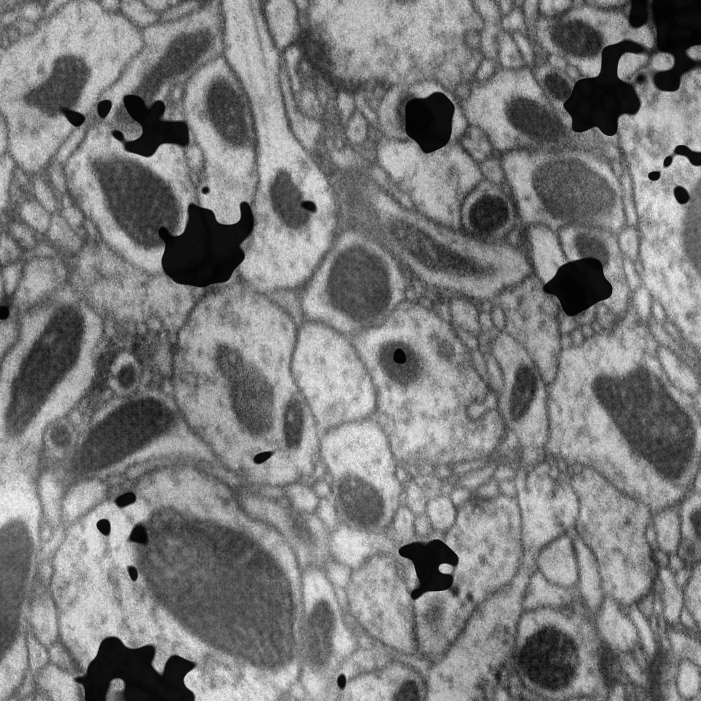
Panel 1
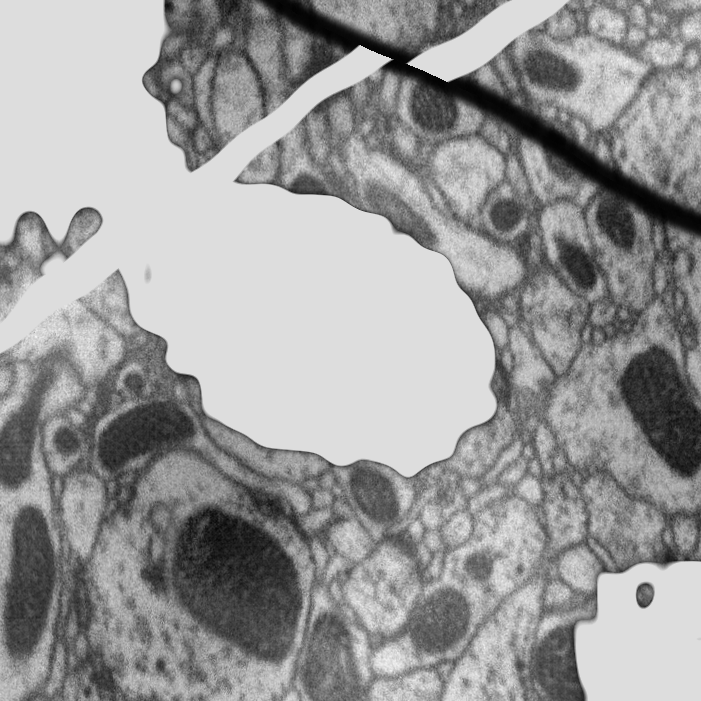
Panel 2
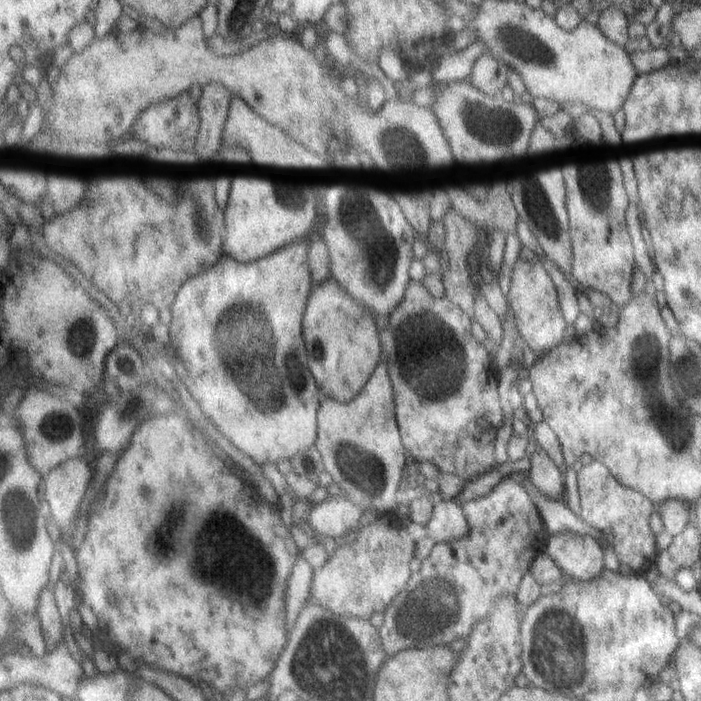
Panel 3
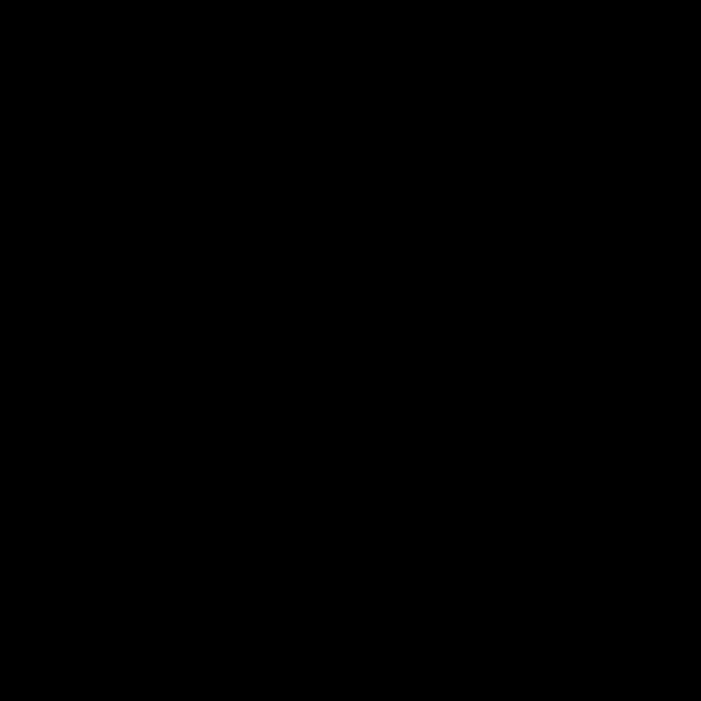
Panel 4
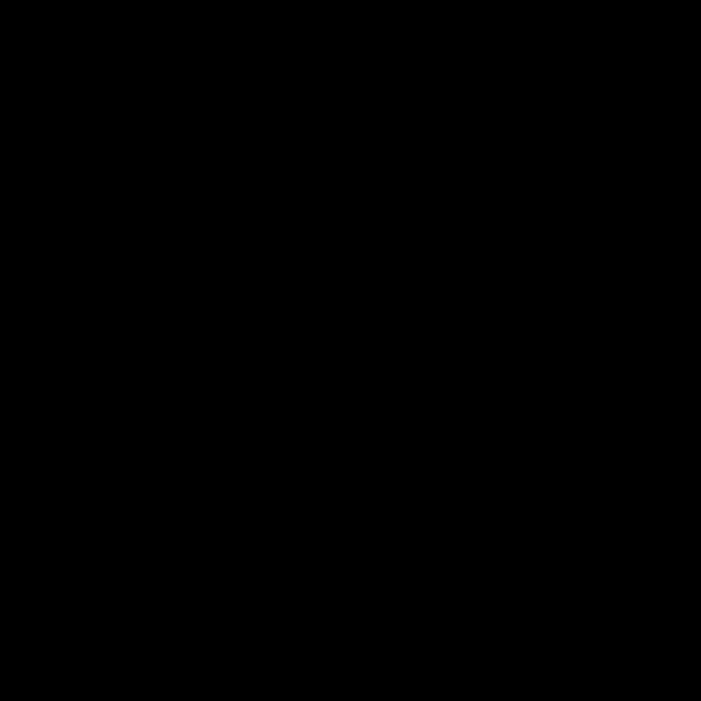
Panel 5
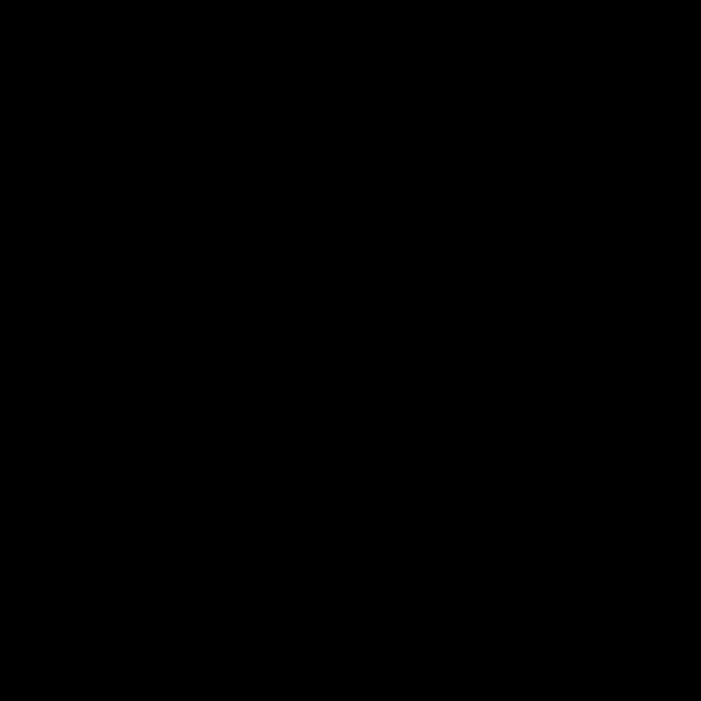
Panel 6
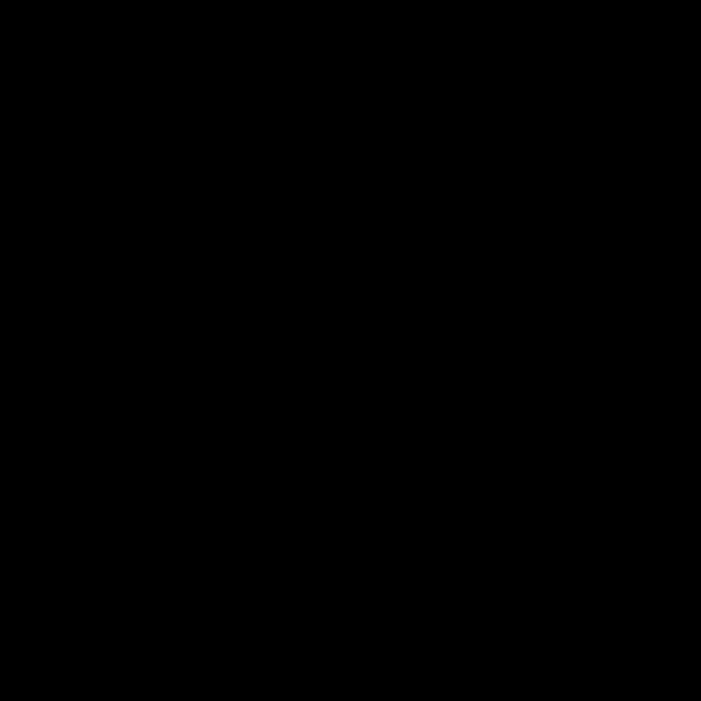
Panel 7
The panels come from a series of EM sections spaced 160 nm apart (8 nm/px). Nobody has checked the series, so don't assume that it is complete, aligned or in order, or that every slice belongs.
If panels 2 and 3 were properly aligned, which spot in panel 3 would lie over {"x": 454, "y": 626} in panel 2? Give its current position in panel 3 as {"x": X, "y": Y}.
{"x": 445, "y": 611}

